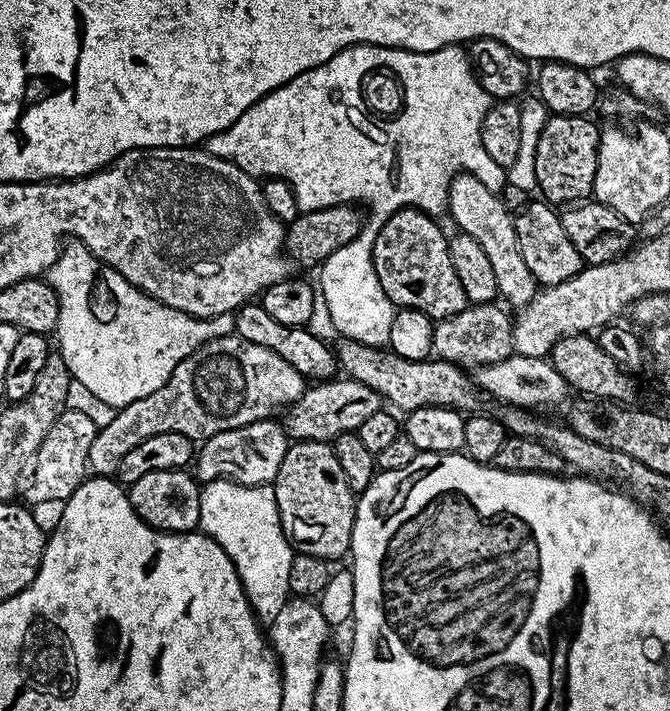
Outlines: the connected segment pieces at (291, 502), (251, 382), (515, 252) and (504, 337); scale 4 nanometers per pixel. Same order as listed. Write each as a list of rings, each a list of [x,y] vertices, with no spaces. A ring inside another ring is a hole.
[[[313,440],[289,443],[286,458],[278,466],[274,487],[284,536],[297,553],[317,556],[325,562],[349,555],[357,497],[346,482],[346,474],[342,474],[342,466],[338,466],[331,443]]]
[[[235,334],[208,340],[203,348],[191,352],[186,359],[178,362],[168,381],[158,390],[154,390],[154,394],[138,398],[138,402],[130,402],[125,408],[119,409],[116,417],[105,428],[97,431],[88,455],[89,469],[100,478],[115,477],[126,454],[130,454],[134,446],[146,442],[146,438],[154,438],[154,434],[186,434],[193,442],[203,442],[214,434],[267,420],[273,415],[275,408],[287,409],[289,404],[304,393],[305,387],[304,376],[298,374],[298,370],[294,370],[294,366],[290,366],[286,358],[278,358],[274,350],[266,350],[266,346],[254,346],[254,342],[246,342]]]
[[[460,174],[448,188],[446,210],[450,216],[452,214],[453,220],[460,227],[457,229],[463,235],[472,236],[474,242],[482,246],[482,251],[486,253],[486,259],[490,261],[490,267],[494,270],[494,282],[498,282],[499,299],[509,309],[519,310],[525,308],[536,297],[538,285],[534,274],[530,274],[530,266],[526,266],[526,258],[522,258],[513,213],[508,213],[507,206],[499,200],[500,198],[497,193],[486,190],[486,186],[478,182],[478,178]]]
[[[499,303],[469,304],[445,320],[435,321],[432,329],[432,351],[441,360],[459,364],[461,369],[475,370],[481,364],[502,362],[512,351],[513,317]]]

